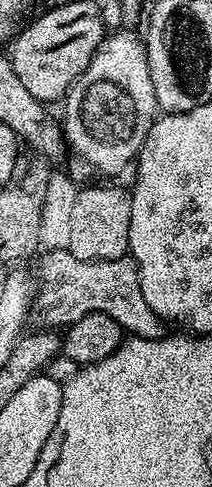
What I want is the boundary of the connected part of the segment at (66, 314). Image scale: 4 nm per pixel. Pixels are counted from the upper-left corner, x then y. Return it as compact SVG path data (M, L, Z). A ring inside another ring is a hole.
M68 248L51 250L41 261L41 277L39 273L37 296L33 299L31 310L32 320L41 324L38 326L53 331L58 328L56 325L71 326L88 313L111 315L122 331L135 337L155 339L167 333L166 322L155 315L155 311L147 307L147 299L143 299L137 265L132 257L126 255L114 261L84 261L75 259Z

